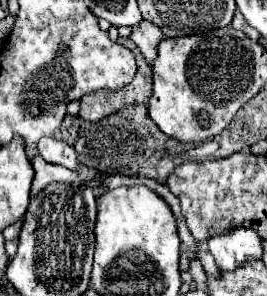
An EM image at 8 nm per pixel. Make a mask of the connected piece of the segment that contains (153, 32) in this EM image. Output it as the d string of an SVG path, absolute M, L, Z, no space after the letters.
M142 20L142 24L138 24L138 28L132 28L130 38L140 48L146 62L152 64L154 58L156 58L156 46L162 40L162 30L156 24L150 24L150 22Z

